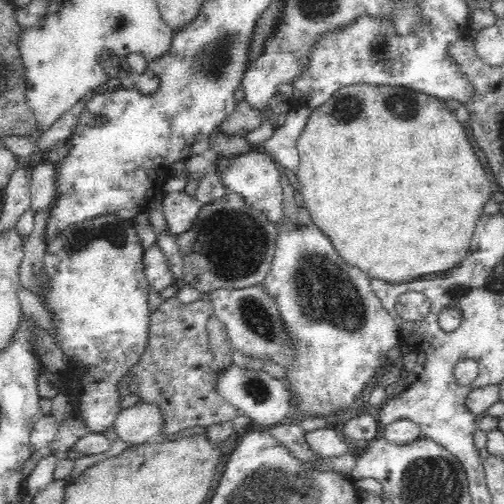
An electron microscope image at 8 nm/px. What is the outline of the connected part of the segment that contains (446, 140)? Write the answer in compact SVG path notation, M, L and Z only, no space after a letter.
M354 84L340 88L328 102L324 102L320 108L313 110L308 124L297 141L299 161L294 172L302 186L305 208L309 211L312 222L324 233L328 233L336 250L344 258L344 262L358 266L370 279L380 279L390 284L408 284L428 274L443 273L464 260L464 256L470 252L474 226L478 218L484 214L484 204L493 194L486 168L482 166L482 162L474 153L474 148L468 142L464 125L456 119L454 112L443 106L442 100L404 87Z

